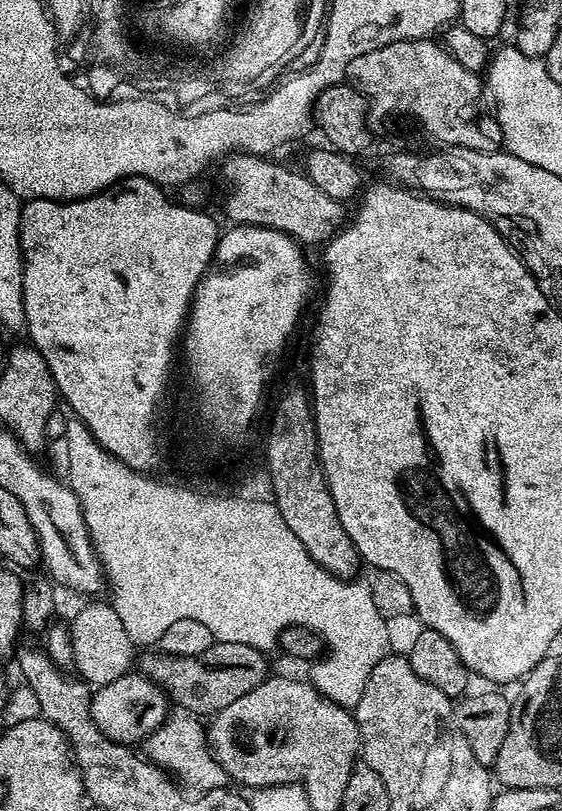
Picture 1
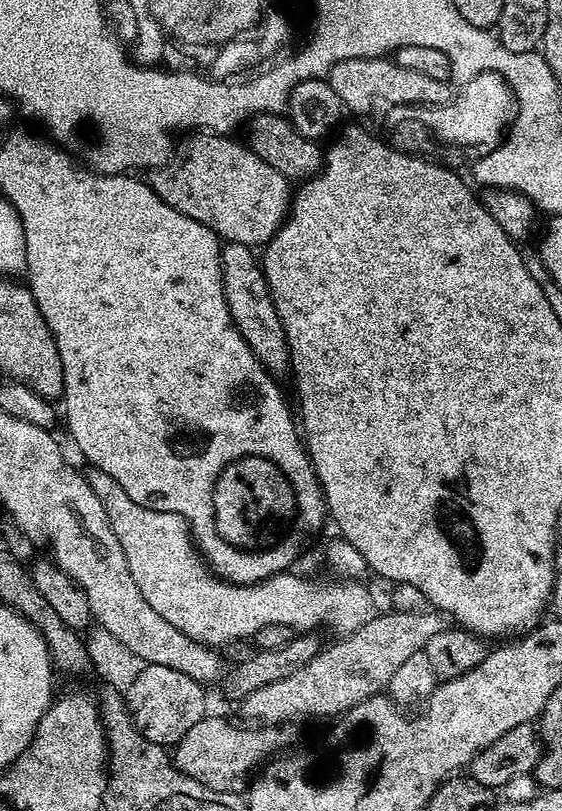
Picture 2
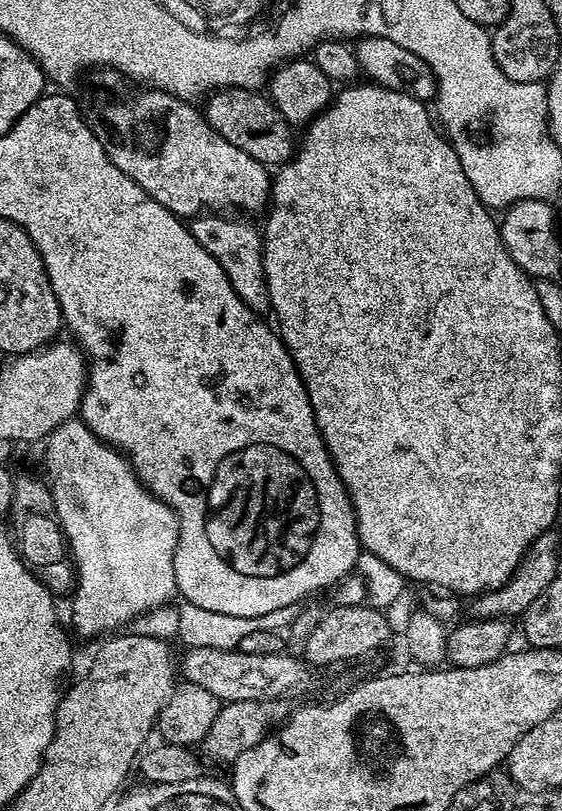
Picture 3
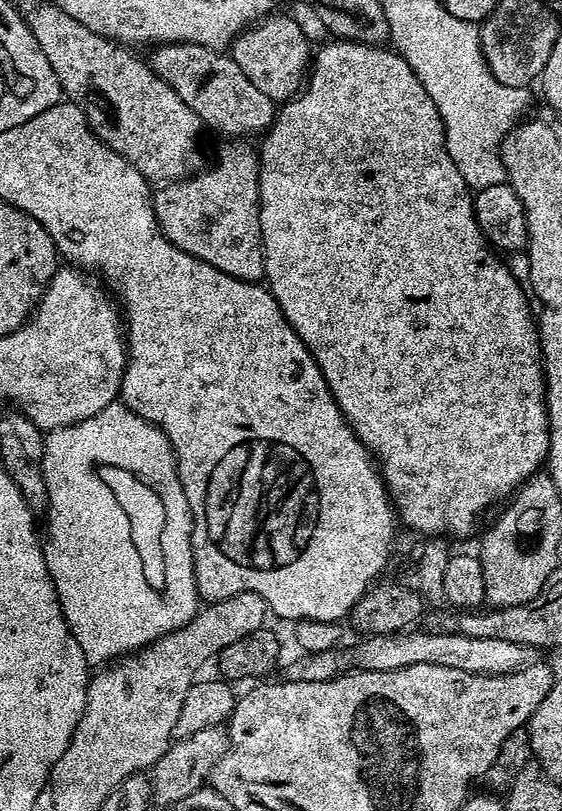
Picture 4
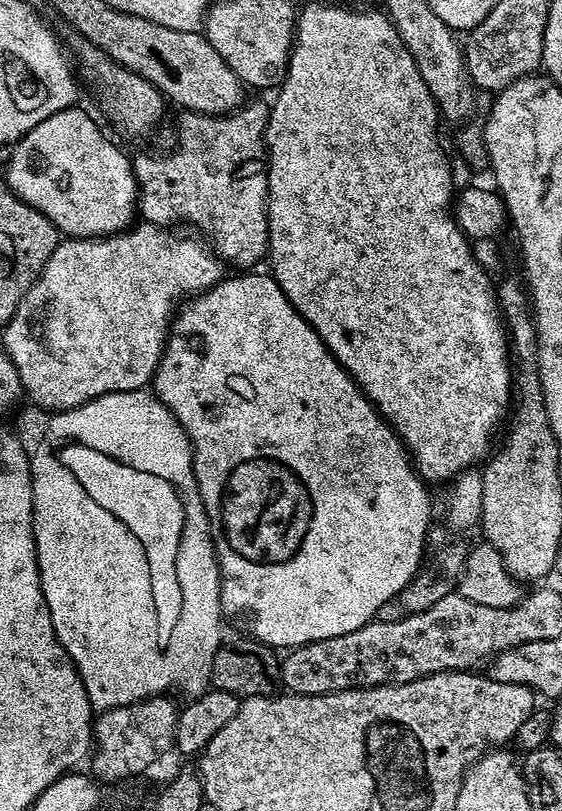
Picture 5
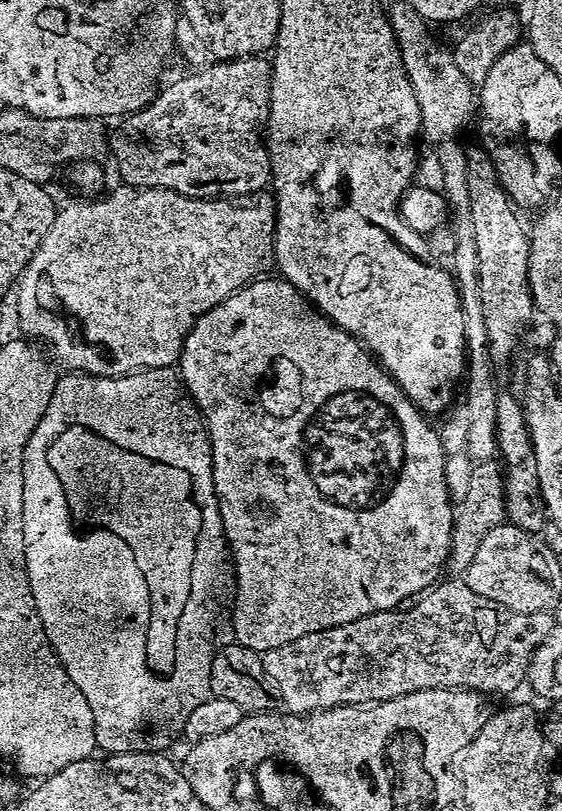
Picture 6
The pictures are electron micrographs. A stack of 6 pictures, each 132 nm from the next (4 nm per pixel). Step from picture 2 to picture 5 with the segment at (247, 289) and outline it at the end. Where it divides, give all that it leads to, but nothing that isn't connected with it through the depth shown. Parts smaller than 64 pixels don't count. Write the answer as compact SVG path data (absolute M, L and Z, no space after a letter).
M249 99L241 103L240 107L232 109L221 116L207 116L205 112L181 111L180 121L176 124L176 145L172 152L140 152L131 157L132 172L136 176L138 189L138 212L147 223L161 226L176 226L179 220L185 220L188 224L197 224L204 231L203 239L207 241L213 252L221 261L229 260L237 264L237 269L248 270L251 264L263 261L268 255L268 165L266 163L266 145L264 142L264 130L268 126L269 105L259 104L258 101Z

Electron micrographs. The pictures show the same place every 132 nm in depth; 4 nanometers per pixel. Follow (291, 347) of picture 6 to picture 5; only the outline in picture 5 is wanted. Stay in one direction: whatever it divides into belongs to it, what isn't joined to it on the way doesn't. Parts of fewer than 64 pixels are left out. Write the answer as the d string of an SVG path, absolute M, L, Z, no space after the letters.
M236 274L240 276L232 276L221 279L220 283L208 288L205 292L199 293L187 301L179 311L172 317L170 325L170 335L164 342L164 355L160 358L160 364L156 367L155 375L150 381L151 391L156 399L161 400L174 414L174 418L182 426L182 430L188 435L189 442L192 443L192 473L198 482L198 490L200 497L204 503L204 509L208 515L208 533L212 536L213 549L216 551L216 561L220 569L220 610L225 617L228 616L248 616L248 624L252 627L251 634L260 643L269 645L273 649L291 650L300 647L302 644L309 644L315 640L325 640L326 638L334 638L342 634L350 634L350 630L358 630L364 624L371 624L377 619L379 610L383 604L388 604L399 597L400 592L409 582L415 578L416 573L422 567L422 561L425 559L424 539L428 536L428 524L424 520L428 520L432 516L432 500L428 497L429 485L425 483L419 472L416 471L416 465L412 463L412 457L407 454L398 456L400 451L399 437L396 431L392 429L392 425L371 407L367 399L362 398L360 388L355 380L349 376L348 371L343 368L332 356L332 351L324 345L322 338L314 329L301 318L298 310L294 310L294 306L286 298L284 291L278 286L278 282L272 279L271 275L264 276L248 276L252 274Z

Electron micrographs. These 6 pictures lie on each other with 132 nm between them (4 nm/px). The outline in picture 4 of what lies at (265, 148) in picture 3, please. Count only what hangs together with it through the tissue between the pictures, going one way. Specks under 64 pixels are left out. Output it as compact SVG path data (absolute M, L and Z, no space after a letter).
M162 44L153 47L151 52L150 63L154 74L167 82L174 94L178 94L178 98L182 98L182 102L186 102L186 106L190 106L194 114L198 114L201 125L208 127L209 124L214 131L221 132L224 138L252 138L248 136L255 132L263 134L272 127L278 111L277 101L266 98L266 94L262 94L262 90L258 90L258 86L254 86L254 82L250 82L246 74L242 74L242 66L238 66L231 55L221 54L217 49L201 44Z

